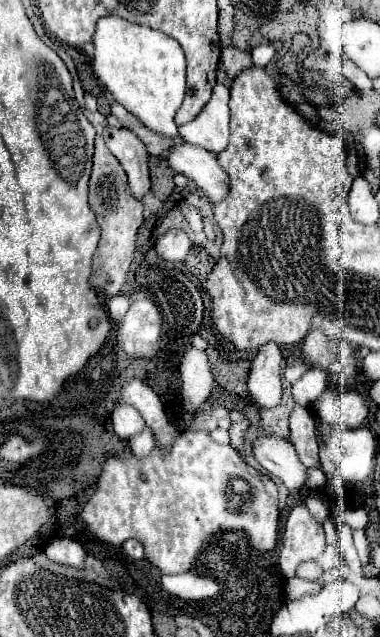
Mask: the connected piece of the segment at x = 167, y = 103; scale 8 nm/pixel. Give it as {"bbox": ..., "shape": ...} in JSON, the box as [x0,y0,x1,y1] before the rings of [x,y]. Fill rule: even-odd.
{"bbox":[92,17,186,137],"shape":[[[102,17],[94,31],[92,71],[112,97],[146,129],[164,137],[178,135],[174,115],[186,91],[186,59],[182,47],[172,37],[120,17]]]}

